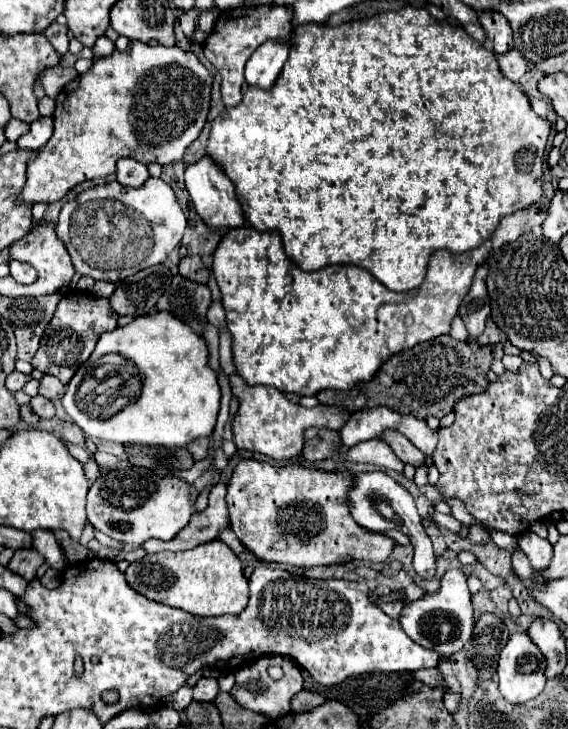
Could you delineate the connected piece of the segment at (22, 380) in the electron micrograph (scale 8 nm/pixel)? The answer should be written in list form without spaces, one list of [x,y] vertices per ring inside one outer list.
[[[13,371],[13,373],[9,373],[9,377],[7,377],[7,389],[9,389],[11,393],[15,393],[15,391],[19,391],[27,381],[31,381],[31,375]]]

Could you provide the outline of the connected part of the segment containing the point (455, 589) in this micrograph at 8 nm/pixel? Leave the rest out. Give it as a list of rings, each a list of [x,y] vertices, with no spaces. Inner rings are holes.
[[[451,569],[443,575],[441,591],[435,595],[425,595],[419,601],[407,603],[401,611],[401,627],[403,631],[419,645],[427,649],[435,649],[441,657],[449,657],[459,651],[473,633],[473,607],[471,595],[465,583],[465,573],[461,569]]]

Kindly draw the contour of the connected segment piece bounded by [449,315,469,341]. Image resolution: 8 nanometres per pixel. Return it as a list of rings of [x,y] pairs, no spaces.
[[[459,315],[455,316],[455,321],[453,321],[453,325],[451,325],[451,331],[449,331],[449,335],[451,337],[455,337],[455,339],[459,339],[459,341],[467,341],[467,331],[465,331],[465,325],[463,325],[463,321],[461,321],[461,317]]]

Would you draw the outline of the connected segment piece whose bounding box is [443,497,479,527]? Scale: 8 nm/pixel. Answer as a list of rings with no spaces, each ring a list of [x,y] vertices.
[[[443,497],[449,505],[451,505],[451,515],[459,521],[459,523],[463,523],[465,527],[475,527],[475,525],[479,525],[469,513],[467,513],[467,509],[463,507],[463,503],[459,503],[459,501],[453,501],[453,499],[447,499],[447,497]]]

